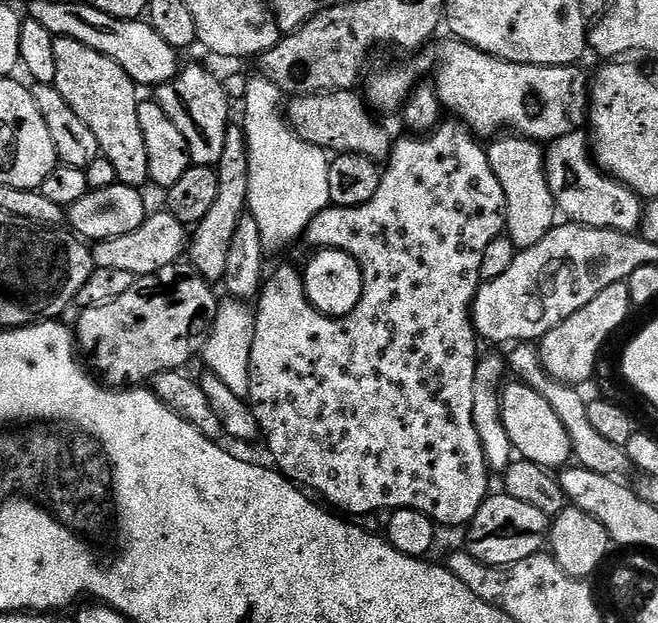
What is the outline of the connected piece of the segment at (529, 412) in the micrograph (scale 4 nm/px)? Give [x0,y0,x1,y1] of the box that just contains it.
[500,383,573,470]

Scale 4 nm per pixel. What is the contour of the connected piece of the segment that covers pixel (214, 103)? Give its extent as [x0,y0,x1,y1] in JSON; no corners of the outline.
[154,64,230,168]

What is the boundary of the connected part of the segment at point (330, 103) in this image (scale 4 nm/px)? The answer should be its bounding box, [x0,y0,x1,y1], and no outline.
[286,91,394,162]

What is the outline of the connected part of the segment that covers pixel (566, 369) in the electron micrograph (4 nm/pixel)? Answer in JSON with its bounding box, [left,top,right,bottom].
[538,283,632,386]

